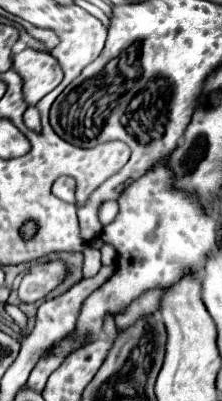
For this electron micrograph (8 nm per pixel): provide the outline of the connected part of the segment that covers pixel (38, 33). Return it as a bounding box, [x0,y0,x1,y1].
[17,20,59,50]

